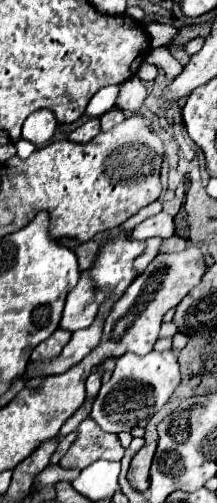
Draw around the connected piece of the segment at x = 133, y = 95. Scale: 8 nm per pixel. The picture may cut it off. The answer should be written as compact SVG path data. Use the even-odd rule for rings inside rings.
M135 75L123 83L117 97L117 107L121 107L125 113L141 113L141 107L145 105L147 97L149 97L147 87Z

